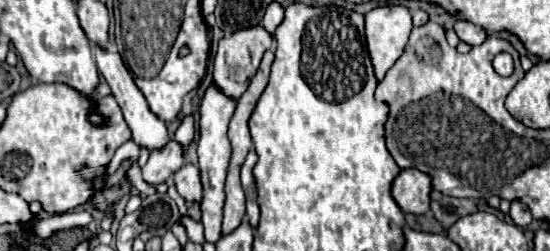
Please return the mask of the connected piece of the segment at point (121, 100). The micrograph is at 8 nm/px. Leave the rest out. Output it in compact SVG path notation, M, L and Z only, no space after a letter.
M93 47L93 53L95 53L95 61L97 61L97 67L99 67L99 73L103 73L105 81L109 83L109 87L111 87L111 91L113 91L115 101L119 103L119 107L121 107L121 111L123 111L123 117L125 117L125 121L127 121L127 125L129 125L129 129L131 129L131 133L133 133L133 141L135 141L137 145L145 145L145 147L149 147L149 149L159 149L159 147L163 147L163 145L169 141L167 127L165 127L165 123L149 109L149 105L147 105L143 93L141 93L139 87L135 85L135 81L133 81L129 69L125 67L121 55L119 55L117 51L101 51L99 47Z

